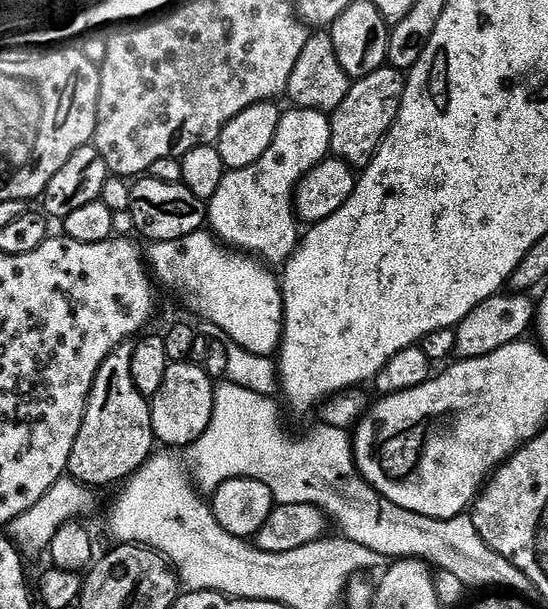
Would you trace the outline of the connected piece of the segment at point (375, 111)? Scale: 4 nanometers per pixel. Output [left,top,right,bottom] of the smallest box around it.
[332,68,406,168]

